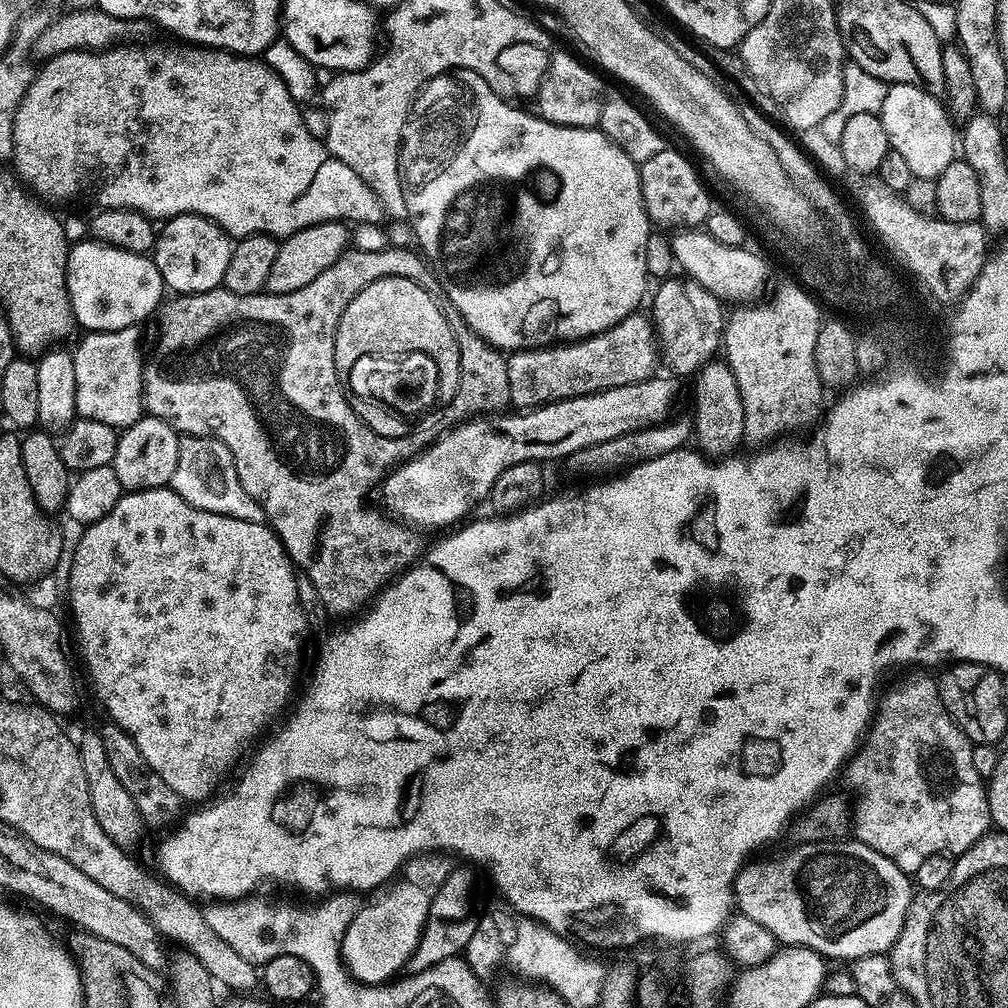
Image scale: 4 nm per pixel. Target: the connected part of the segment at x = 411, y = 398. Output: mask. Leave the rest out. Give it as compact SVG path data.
M414 352L395 358L362 357L354 363L353 373L356 392L362 399L384 399L385 406L400 416L416 416L438 400L438 366L426 353Z

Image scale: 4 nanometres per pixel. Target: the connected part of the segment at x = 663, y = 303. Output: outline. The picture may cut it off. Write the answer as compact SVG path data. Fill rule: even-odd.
M673 274L667 280L659 281L655 288L650 296L650 318L660 337L663 361L665 358L677 377L691 377L721 351L726 323L725 305L717 296L710 294L706 286L680 274Z

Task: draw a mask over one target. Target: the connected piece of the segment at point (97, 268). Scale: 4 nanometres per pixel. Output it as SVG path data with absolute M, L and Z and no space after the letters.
M91 238L69 247L66 282L76 324L88 332L113 332L143 325L143 320L161 307L166 296L164 279L151 255L130 254Z

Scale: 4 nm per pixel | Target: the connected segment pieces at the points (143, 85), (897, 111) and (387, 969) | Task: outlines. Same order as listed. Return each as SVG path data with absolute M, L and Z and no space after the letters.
M121 46L113 47L107 51L76 51L64 53L61 56L53 56L44 65L45 68L39 69L38 75L33 79L30 90L24 95L23 102L20 103L20 109L16 112L14 118L14 171L27 184L35 195L43 198L45 201L52 200L72 200L75 196L84 196L89 192L100 208L130 208L138 210L142 214L151 216L153 221L164 222L173 216L204 216L207 220L212 220L219 224L229 236L233 238L243 238L246 236L274 236L283 238L293 236L298 230L306 230L315 224L321 224L327 220L338 220L341 222L351 222L356 224L380 224L383 225L386 220L386 209L380 200L378 194L374 194L374 190L370 190L370 186L366 186L366 182L362 182L362 178L358 178L358 174L354 174L354 170L350 170L350 166L346 166L346 162L342 162L337 156L331 155L326 147L325 141L320 140L304 125L304 116L300 113L301 105L290 94L290 90L286 90L286 86L275 71L268 67L267 64L256 58L247 56L238 56L231 52L221 52L219 50L196 50L193 56L179 56L176 52L146 52L142 46Z
M913 84L891 85L879 116L885 127L891 151L902 154L902 159L910 165L915 179L935 180L942 174L942 170L946 170L946 166L950 166L952 160L957 159L957 125L949 109L926 90Z
M393 878L372 889L365 900L368 901L360 909L355 909L340 939L340 958L352 979L366 985L383 985L391 981L414 954L428 920L432 898L404 878Z

